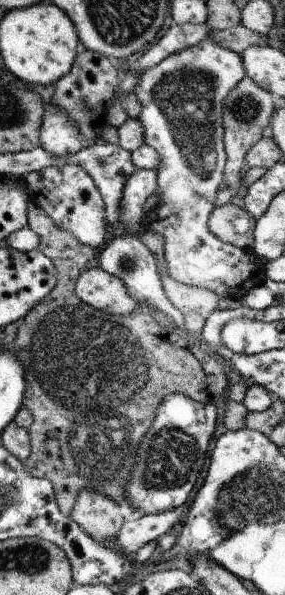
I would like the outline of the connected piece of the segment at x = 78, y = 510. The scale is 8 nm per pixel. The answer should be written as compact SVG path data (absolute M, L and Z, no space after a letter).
M88 488L78 494L70 518L95 541L101 543L108 539L110 545L124 524L119 504Z

